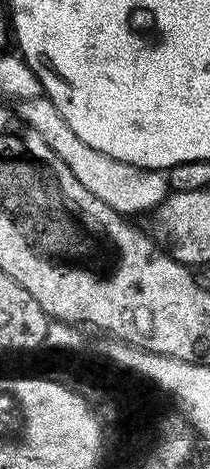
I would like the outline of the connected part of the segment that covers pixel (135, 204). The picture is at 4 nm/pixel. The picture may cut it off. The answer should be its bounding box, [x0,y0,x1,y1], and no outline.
[20,96,168,214]

